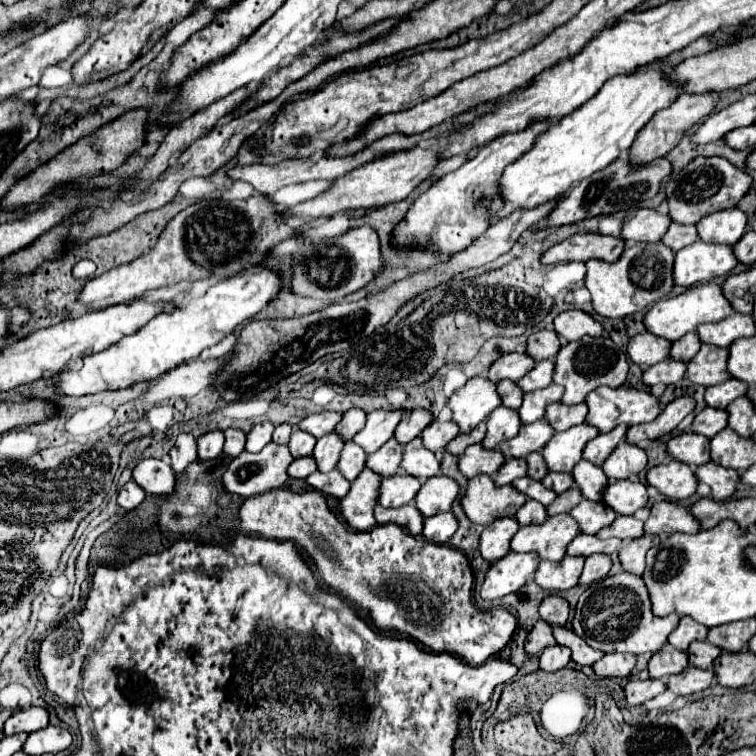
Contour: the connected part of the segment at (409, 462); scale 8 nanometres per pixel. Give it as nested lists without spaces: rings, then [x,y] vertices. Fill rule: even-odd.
[[[416,437],[414,441],[410,441],[406,445],[404,459],[402,459],[400,467],[408,475],[414,475],[422,481],[428,477],[440,475],[440,459],[436,453],[430,453],[430,449],[426,449],[422,445],[422,437]]]

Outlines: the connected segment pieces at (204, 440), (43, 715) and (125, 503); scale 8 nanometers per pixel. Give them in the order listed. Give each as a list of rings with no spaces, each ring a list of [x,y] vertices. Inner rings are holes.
[[[210,431],[202,437],[198,437],[198,457],[214,459],[214,457],[222,455],[222,445],[224,445],[222,431]]]
[[[28,707],[24,711],[14,713],[6,725],[4,725],[4,733],[6,735],[14,735],[14,733],[32,733],[38,729],[44,729],[48,725],[48,709],[44,707]]]
[[[128,481],[122,489],[120,489],[120,495],[118,495],[118,505],[124,507],[124,509],[134,509],[138,507],[146,497],[146,491],[142,491],[142,487],[138,487],[136,481]]]

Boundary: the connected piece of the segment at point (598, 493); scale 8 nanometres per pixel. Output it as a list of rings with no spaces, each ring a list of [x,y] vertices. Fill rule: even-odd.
[[[582,459],[574,469],[572,469],[572,475],[574,475],[574,481],[580,485],[580,491],[586,499],[592,499],[592,501],[600,501],[602,499],[602,493],[608,485],[606,481],[606,473],[602,473],[602,467]]]

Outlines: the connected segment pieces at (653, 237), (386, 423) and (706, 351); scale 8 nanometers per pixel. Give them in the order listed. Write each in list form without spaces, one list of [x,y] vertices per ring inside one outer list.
[[[634,209],[628,211],[622,227],[622,239],[626,241],[660,241],[670,227],[670,215],[658,213],[656,209]]]
[[[376,409],[368,413],[364,429],[358,431],[352,441],[358,443],[366,453],[378,451],[390,437],[394,437],[394,429],[404,413],[404,409]]]
[[[702,345],[698,355],[688,363],[688,379],[696,385],[712,387],[730,379],[726,373],[726,349]]]

